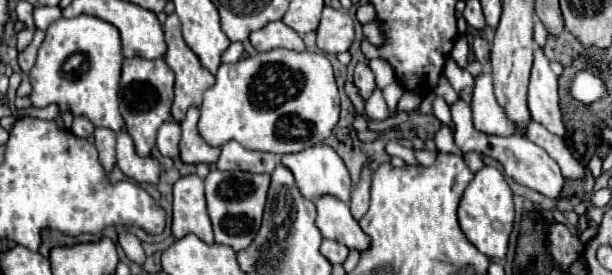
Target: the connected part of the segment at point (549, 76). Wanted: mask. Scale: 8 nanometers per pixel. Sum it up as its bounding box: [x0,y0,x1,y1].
[527,47,565,135]

